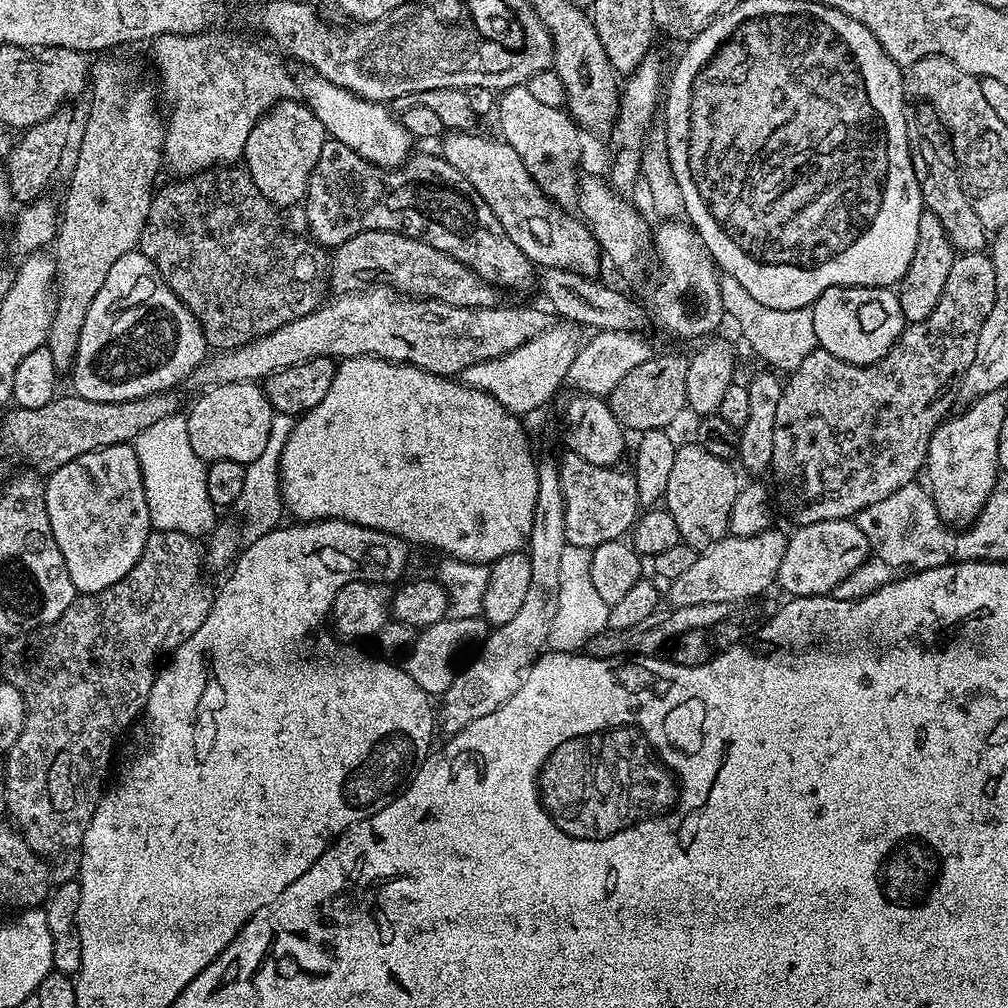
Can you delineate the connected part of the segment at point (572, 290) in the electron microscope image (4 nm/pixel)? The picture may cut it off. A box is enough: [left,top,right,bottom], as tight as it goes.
[538,268,646,332]

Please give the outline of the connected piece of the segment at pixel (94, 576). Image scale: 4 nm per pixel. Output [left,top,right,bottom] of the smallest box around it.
[44,444,153,593]

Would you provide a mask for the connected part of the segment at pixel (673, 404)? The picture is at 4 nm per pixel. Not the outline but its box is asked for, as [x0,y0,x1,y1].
[606,354,689,434]

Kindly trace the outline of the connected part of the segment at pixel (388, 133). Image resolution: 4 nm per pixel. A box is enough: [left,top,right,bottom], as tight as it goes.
[301,75,414,170]

